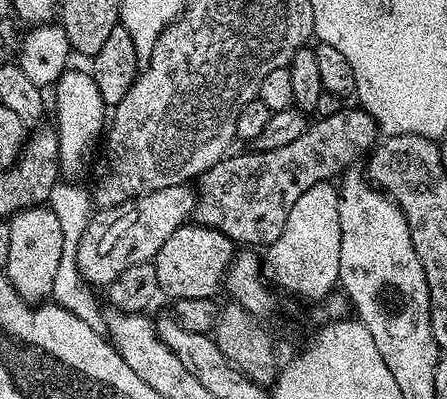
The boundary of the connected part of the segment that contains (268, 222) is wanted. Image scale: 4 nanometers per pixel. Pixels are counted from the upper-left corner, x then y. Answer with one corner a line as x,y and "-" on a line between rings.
354,106
333,112
314,124
312,121
304,132
275,150
248,150
242,156
229,156
211,165
195,183
196,204
192,219
221,232
237,246
274,244
297,193
332,181
332,176
340,177
341,168
347,167
360,152
368,153
378,140
379,129
371,114

